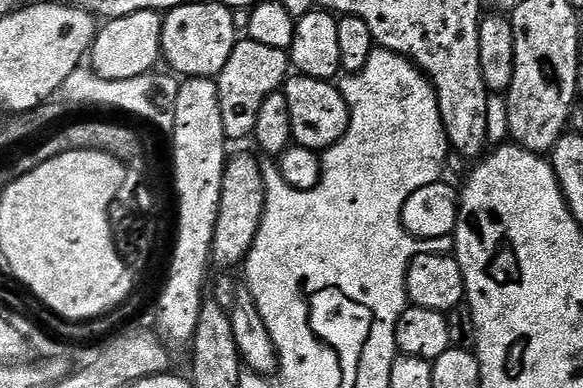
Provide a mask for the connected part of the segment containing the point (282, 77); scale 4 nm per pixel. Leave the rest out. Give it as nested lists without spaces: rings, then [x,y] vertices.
[[[243,38],[229,54],[229,60],[219,71],[219,105],[223,135],[228,141],[243,140],[252,135],[257,126],[257,114],[265,98],[282,89],[289,76],[289,56],[284,49],[262,45],[261,42]]]

